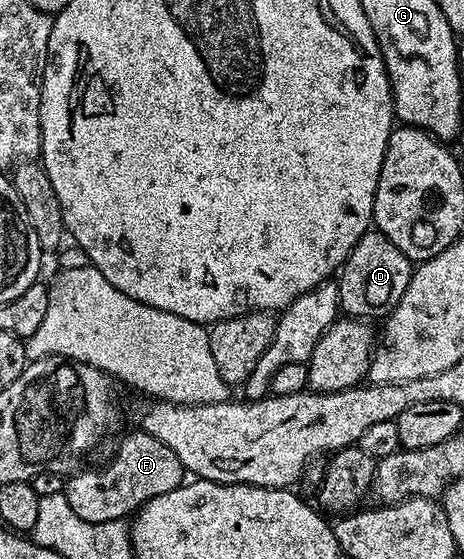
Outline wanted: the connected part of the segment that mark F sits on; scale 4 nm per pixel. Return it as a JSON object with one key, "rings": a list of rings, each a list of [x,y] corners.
{"rings":[[[139,430],[120,440],[112,461],[105,468],[92,468],[89,472],[77,471],[67,477],[63,494],[70,502],[70,510],[86,522],[114,522],[124,520],[140,511],[150,498],[158,498],[185,483],[186,470],[180,460],[158,438]]]}

